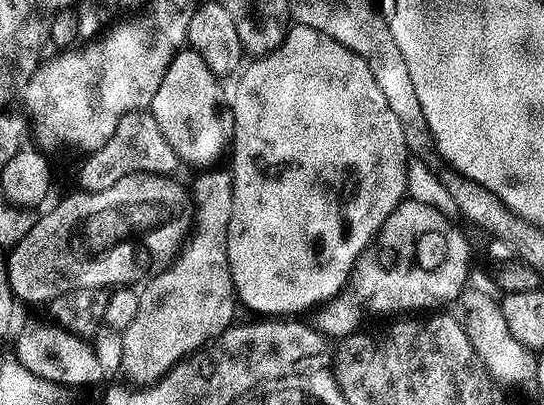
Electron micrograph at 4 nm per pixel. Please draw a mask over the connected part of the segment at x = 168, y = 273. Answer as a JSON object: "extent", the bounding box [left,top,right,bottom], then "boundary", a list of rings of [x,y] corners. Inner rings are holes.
{"extent":[122,169,236,385],"boundary":[[[215,169],[200,170],[203,172],[192,181],[191,187],[189,183],[189,203],[193,208],[193,222],[190,224],[189,234],[183,239],[174,258],[146,280],[145,286],[139,291],[141,305],[137,308],[137,317],[133,317],[133,322],[123,331],[125,357],[122,374],[128,375],[132,384],[146,385],[155,382],[174,363],[181,362],[206,343],[216,339],[223,330],[232,326],[236,318],[235,287],[231,284],[231,270],[227,265],[227,226],[233,209],[231,172],[227,169],[211,170]]]}

